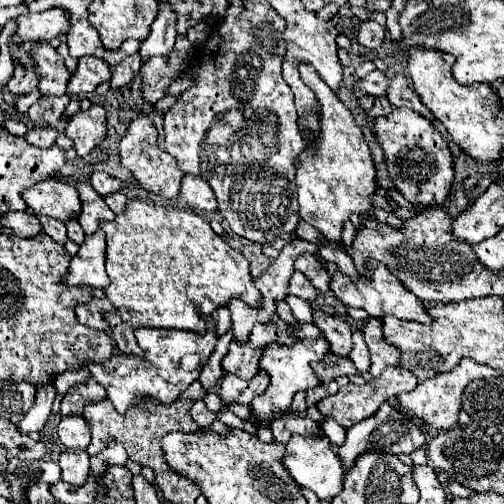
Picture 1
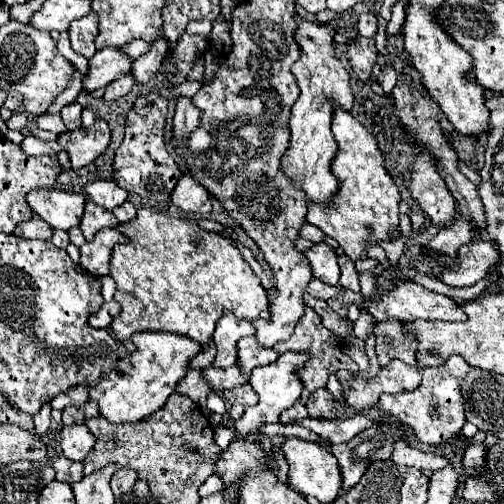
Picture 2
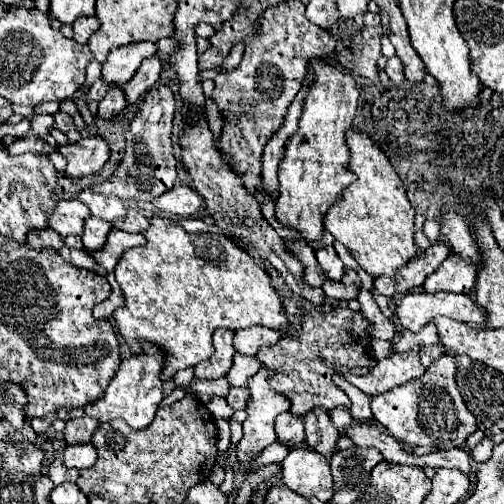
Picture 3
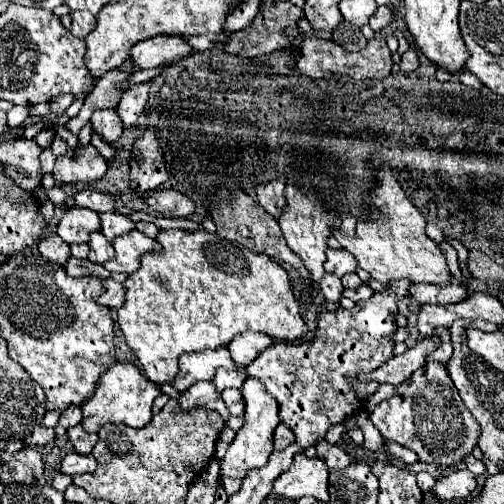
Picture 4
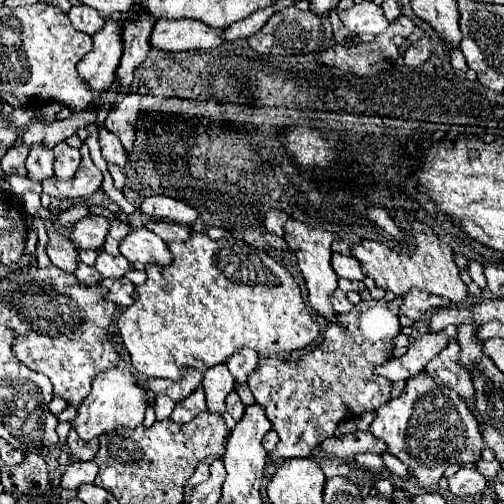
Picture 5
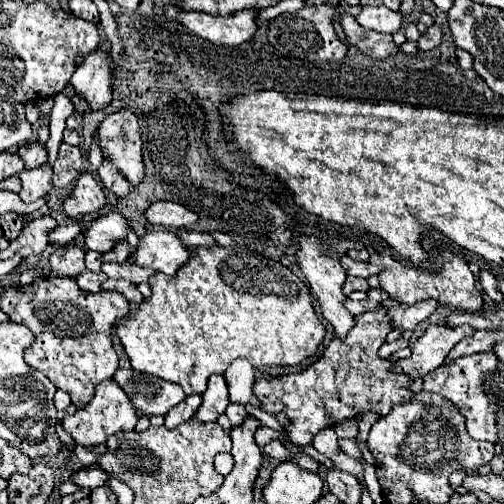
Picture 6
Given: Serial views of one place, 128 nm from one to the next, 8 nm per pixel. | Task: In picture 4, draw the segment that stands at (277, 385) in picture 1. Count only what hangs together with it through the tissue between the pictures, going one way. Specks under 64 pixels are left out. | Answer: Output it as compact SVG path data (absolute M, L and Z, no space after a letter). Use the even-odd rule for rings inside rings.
M246 378L244 386L242 386L242 394L244 394L244 402L246 402L246 414L244 414L246 420L244 420L244 426L236 432L236 438L230 444L226 456L220 460L220 482L230 496L238 492L240 480L244 480L248 470L252 470L256 466L264 466L268 462L268 456L274 450L272 434L280 422L278 404L272 396L268 396L268 392L264 392L264 386L260 384L260 380Z

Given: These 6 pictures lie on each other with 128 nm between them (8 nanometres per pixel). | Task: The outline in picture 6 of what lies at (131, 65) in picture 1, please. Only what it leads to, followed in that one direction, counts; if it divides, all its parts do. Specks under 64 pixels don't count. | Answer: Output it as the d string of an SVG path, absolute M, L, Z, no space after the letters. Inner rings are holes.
M102 160L102 166L98 168L98 176L102 180L102 184L112 190L116 196L126 196L130 192L130 184L126 180L124 174L120 174L120 170L110 162L110 160Z

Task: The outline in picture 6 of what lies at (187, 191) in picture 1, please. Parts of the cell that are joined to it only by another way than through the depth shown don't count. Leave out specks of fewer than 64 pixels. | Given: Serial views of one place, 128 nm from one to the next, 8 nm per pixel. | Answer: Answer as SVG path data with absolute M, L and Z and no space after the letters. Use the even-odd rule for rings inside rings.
M158 200L150 204L146 210L146 218L150 224L164 228L188 228L198 220L198 216L192 210L168 200Z

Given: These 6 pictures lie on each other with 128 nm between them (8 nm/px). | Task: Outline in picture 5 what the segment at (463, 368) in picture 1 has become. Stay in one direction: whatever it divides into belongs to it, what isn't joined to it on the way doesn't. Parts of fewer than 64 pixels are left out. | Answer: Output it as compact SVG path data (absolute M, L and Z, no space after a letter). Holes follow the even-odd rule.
M426 372L412 376L400 398L390 400L376 410L370 432L388 444L390 454L400 458L426 490L438 486L438 480L448 466L480 460L480 450L484 448L478 422L464 400L460 400L452 388L436 384Z

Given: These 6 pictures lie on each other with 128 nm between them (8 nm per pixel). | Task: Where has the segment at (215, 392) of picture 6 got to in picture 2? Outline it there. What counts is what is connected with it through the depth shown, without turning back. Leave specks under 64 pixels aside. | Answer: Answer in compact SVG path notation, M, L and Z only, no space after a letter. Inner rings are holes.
M256 336L238 340L238 364L244 374L250 374L256 366L272 364L278 356L280 354L276 354L274 348L260 348L260 344L256 344Z

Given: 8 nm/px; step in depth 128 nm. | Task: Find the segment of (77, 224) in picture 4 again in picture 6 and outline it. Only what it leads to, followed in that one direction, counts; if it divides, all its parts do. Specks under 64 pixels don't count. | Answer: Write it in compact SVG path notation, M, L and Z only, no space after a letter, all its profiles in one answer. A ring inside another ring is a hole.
M108 212L96 220L92 220L92 224L86 228L84 232L84 244L88 250L96 250L100 254L112 250L112 246L126 238L128 232L128 222L122 214L118 212Z

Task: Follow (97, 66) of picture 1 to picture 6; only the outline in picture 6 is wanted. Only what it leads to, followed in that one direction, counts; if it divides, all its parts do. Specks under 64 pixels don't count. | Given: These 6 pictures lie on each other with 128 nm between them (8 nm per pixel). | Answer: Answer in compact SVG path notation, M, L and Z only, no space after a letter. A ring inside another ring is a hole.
M242 10L232 16L208 16L204 12L182 12L174 20L182 26L186 26L192 34L214 42L214 44L226 44L226 46L240 46L246 40L250 40L258 28L256 24L258 10Z

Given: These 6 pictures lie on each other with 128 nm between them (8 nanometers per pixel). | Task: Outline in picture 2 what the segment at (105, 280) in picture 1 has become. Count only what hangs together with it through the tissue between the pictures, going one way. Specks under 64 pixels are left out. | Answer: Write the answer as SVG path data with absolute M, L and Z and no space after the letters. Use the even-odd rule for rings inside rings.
M104 228L96 232L92 242L86 242L84 246L80 246L80 266L96 278L108 276L110 252L118 242L124 242L124 240L126 238L114 228Z

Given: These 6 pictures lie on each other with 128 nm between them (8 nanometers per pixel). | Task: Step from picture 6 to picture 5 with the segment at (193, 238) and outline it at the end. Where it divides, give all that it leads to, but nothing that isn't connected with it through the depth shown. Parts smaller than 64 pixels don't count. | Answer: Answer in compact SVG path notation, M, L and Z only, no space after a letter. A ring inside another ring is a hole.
M150 220L150 222L146 222L146 226L148 226L148 230L160 234L160 238L164 238L166 242L168 240L186 240L186 236L188 236L188 228L172 224L172 222L164 222L164 220L158 220L158 222Z

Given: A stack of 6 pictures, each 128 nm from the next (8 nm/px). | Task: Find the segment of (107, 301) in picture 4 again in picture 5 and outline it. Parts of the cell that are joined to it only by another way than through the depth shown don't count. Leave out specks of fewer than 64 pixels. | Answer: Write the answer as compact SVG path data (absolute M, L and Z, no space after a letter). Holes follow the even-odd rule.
M104 278L104 280L100 280L100 284L108 288L106 300L114 302L116 306L126 308L126 306L130 306L130 304L134 302L134 298L132 298L134 284L132 284L128 278L116 278L116 280L112 280L112 278Z

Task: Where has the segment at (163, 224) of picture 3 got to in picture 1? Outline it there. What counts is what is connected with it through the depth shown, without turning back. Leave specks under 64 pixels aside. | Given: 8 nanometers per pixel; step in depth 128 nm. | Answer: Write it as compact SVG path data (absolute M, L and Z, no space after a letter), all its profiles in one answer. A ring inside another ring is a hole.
M134 198L126 202L124 210L118 212L112 222L104 222L100 228L106 234L106 270L110 276L110 286L104 288L104 294L114 306L114 312L104 312L104 320L108 322L112 338L122 354L136 354L134 330L140 326L178 328L204 334L206 324L200 318L200 310L202 314L212 314L218 306L228 304L234 296L240 296L254 308L260 306L260 292L252 284L248 260L240 252L232 250L224 238L220 238L210 224L194 212L154 206L146 200Z

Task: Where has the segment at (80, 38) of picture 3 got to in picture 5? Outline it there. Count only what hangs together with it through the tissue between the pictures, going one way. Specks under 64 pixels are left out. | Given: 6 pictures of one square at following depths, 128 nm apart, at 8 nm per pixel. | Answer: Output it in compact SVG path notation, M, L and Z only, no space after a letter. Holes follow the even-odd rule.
M84 4L72 6L72 10L70 10L68 16L70 16L72 26L74 26L78 32L84 32L84 34L90 34L90 36L104 26L104 18L102 18L94 8L84 6Z

